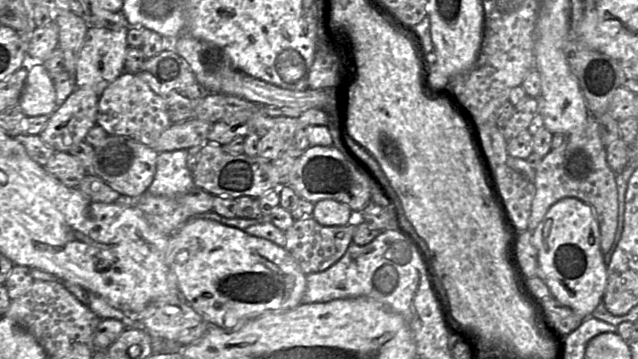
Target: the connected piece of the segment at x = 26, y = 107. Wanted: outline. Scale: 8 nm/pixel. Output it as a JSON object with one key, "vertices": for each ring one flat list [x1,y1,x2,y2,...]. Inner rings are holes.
{"vertices":[[31,62,19,105,27,117,52,115,57,109,54,80,42,62]]}

